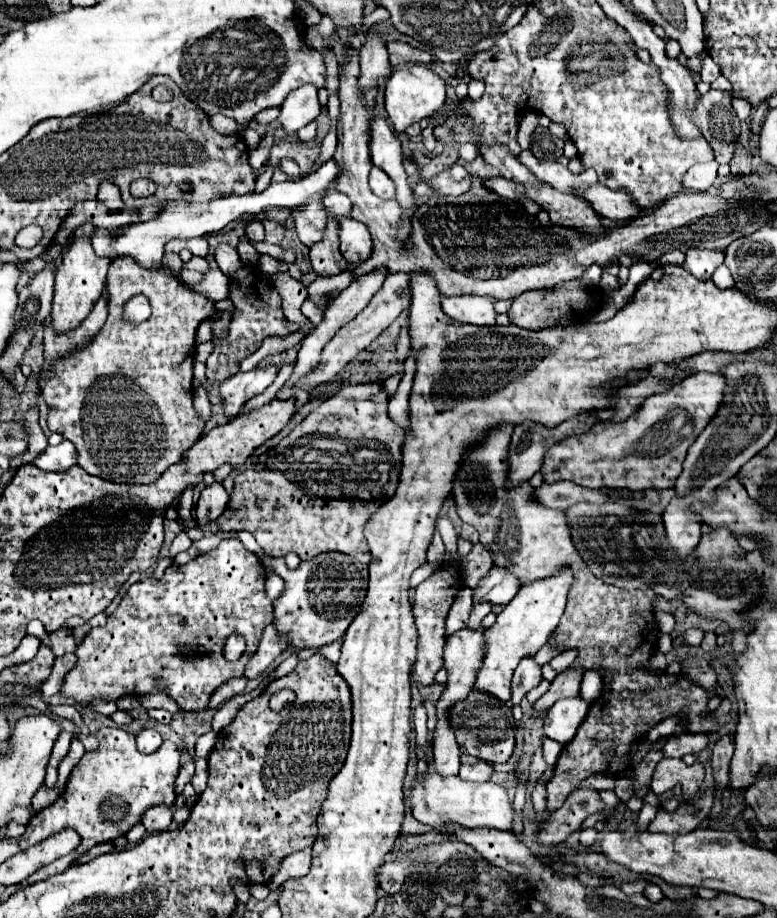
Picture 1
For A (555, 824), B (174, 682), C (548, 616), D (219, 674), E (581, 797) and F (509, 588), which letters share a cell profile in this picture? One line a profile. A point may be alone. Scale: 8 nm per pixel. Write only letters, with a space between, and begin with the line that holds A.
A E
B D
C
F

